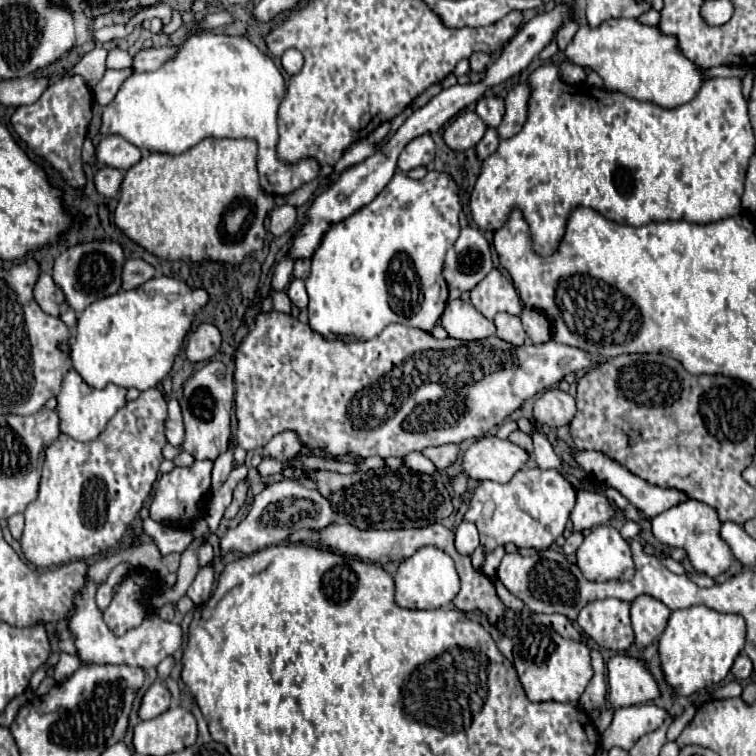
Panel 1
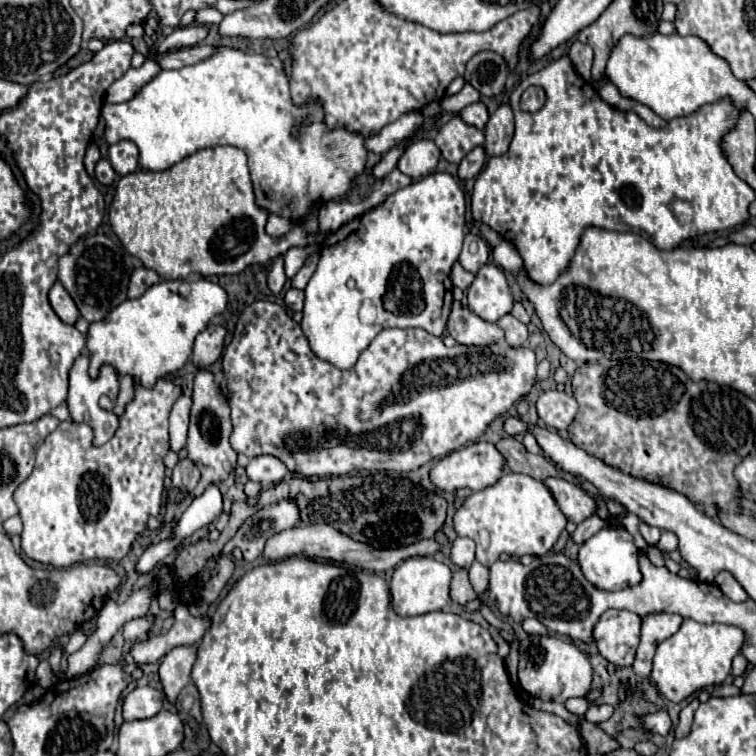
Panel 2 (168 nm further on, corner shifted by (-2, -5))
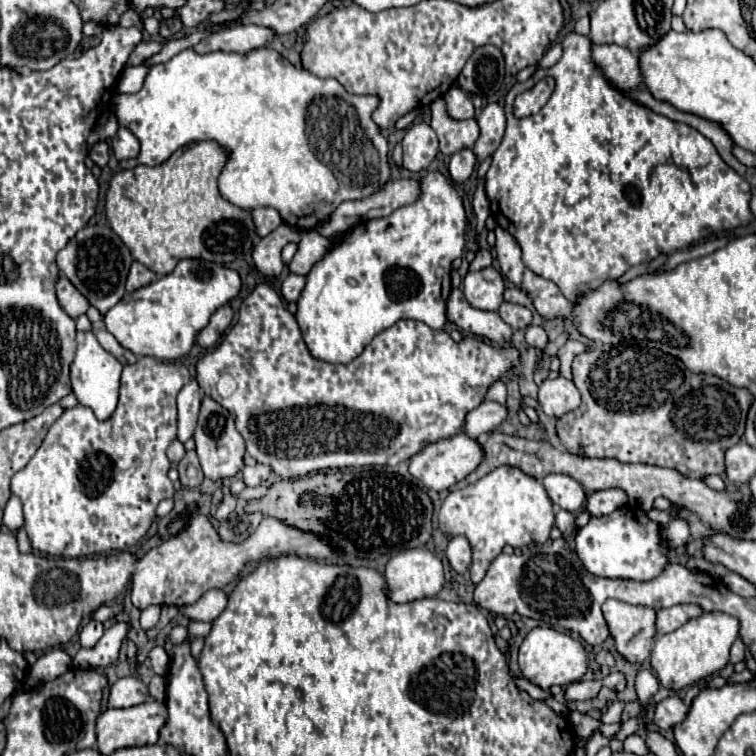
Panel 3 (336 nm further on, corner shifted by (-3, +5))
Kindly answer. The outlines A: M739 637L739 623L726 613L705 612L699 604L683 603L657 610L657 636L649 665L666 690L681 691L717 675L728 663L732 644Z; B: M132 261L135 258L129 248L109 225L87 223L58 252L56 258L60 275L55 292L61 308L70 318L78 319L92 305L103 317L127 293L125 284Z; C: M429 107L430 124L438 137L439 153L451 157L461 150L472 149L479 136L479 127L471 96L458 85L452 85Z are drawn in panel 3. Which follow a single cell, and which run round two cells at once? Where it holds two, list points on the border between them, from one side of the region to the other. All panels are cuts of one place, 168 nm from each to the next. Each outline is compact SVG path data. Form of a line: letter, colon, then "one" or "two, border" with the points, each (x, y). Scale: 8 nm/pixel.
A: two, border (705, 613), (689, 619), (671, 631), (657, 635)
B: two, border (60, 274), (62, 273), (67, 278), (90, 305)
C: two, border (443, 97), (445, 111), (451, 117), (455, 119), (475, 118)

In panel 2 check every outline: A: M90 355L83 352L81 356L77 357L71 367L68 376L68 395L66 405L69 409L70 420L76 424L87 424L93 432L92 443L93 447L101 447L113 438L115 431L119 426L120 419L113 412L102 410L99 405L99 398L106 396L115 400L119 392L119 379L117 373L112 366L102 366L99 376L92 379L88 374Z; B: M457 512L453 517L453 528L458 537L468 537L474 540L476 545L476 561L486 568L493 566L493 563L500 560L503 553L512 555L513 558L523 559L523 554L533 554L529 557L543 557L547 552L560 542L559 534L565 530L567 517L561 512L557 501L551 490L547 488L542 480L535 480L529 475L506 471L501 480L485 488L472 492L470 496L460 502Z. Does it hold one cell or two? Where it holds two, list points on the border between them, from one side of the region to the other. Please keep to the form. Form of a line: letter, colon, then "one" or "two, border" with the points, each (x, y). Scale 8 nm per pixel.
A: one
B: one

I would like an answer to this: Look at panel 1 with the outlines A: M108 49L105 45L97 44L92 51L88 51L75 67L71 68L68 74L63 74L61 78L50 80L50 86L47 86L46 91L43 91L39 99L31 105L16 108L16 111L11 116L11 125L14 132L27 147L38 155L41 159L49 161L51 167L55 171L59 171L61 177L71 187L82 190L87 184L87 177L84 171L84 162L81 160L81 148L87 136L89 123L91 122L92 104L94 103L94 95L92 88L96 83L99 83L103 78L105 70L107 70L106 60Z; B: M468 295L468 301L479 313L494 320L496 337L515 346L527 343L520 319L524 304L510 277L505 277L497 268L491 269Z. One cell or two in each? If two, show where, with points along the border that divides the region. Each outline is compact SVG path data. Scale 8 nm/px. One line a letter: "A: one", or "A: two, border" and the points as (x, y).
A: two, border (68, 74), (77, 73), (91, 88)
B: two, border (519, 316), (500, 311), (494, 319)

